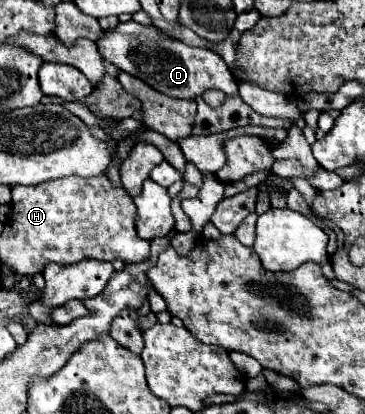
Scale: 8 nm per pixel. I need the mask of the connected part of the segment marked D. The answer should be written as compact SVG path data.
M134 20L126 24L118 24L112 30L104 30L96 40L98 52L104 60L112 62L120 70L144 80L154 90L172 96L172 98L196 98L202 92L214 88L224 92L226 96L238 94L238 82L228 70L226 62L208 48L192 48L186 46L166 34L162 34L154 26L142 26Z

